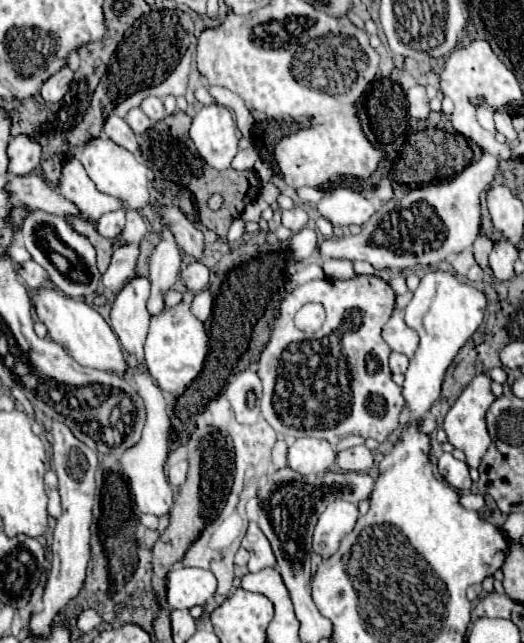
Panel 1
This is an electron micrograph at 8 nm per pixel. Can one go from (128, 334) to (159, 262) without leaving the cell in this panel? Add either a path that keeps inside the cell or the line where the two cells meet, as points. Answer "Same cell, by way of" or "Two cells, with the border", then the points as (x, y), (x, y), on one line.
Two cells, with the border (148, 279), (151, 283), (151, 291), (149, 299), (147, 300), (147, 310), (151, 318)

